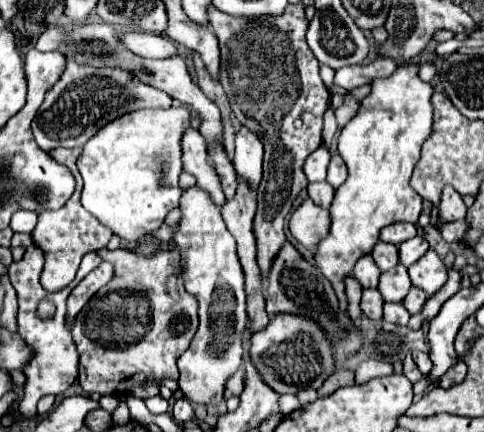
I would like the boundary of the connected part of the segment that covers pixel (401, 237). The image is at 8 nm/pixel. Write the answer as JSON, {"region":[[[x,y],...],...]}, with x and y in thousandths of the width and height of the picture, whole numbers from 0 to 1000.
{"region":[[[810,516],[810,521],[789,530],[785,553],[798,558],[798,563],[826,567],[826,563],[851,553],[855,544],[860,544],[860,521],[851,521],[851,516]]]}

